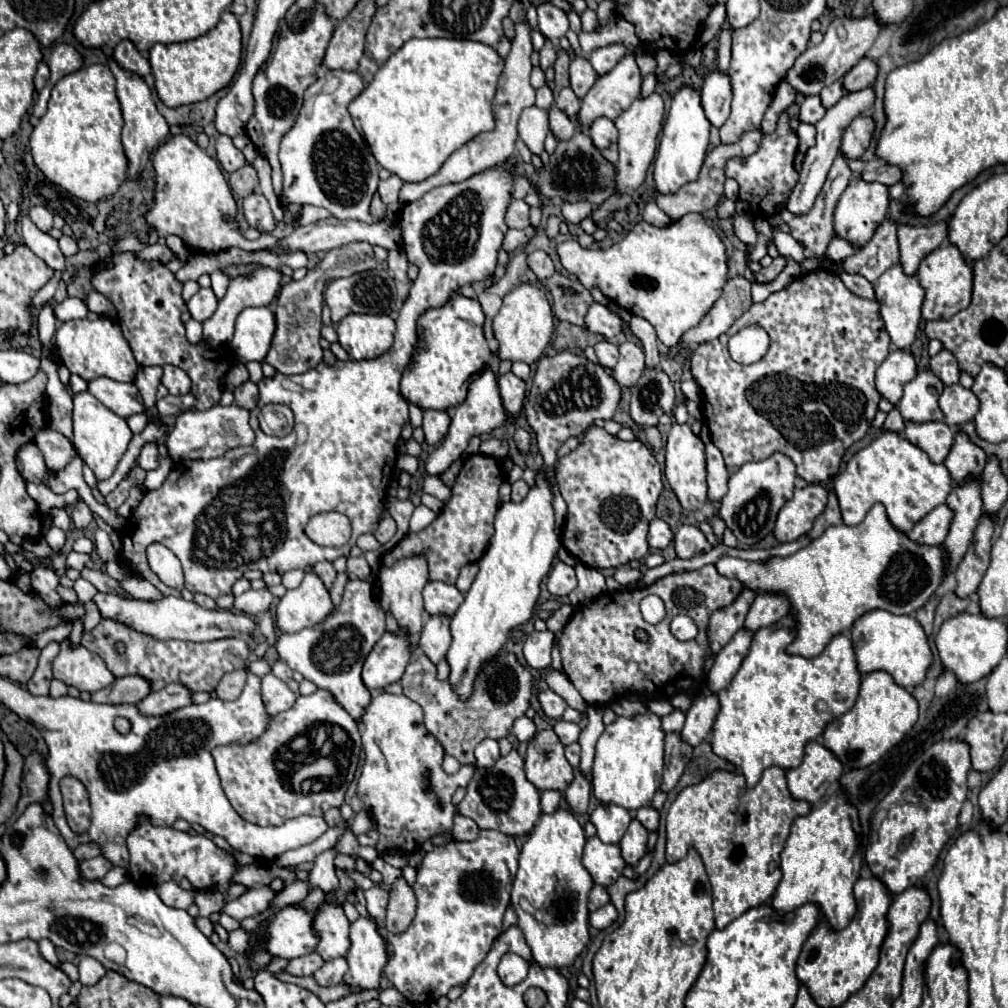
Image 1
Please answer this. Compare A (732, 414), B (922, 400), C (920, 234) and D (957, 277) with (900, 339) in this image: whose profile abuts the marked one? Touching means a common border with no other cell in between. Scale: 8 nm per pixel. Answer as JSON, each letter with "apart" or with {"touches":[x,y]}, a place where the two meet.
{"A":{"touches":[883,320]},"B":"apart","C":{"touches":[903,269]},"D":{"touches":[923,297]}}

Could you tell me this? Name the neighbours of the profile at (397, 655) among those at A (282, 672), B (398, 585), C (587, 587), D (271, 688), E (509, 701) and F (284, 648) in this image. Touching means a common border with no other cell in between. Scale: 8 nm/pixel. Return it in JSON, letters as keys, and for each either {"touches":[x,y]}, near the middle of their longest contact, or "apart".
{"A":"apart","B":{"touches":[406,631]},"C":"apart","D":"apart","E":{"touches":[406,666]},"F":{"touches":[364,662]}}

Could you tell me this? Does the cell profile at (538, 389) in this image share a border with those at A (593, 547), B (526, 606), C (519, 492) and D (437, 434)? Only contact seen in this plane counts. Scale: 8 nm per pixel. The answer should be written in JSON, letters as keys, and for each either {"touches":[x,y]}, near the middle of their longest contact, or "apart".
{"A":{"touches":[561,496]},"B":{"touches":[553,500]},"C":"apart","D":"apart"}

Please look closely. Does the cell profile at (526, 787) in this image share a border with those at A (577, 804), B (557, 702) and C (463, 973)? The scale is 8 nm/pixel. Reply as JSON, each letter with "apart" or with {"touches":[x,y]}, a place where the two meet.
{"A":"apart","B":"apart","C":{"touches":[500,831]}}

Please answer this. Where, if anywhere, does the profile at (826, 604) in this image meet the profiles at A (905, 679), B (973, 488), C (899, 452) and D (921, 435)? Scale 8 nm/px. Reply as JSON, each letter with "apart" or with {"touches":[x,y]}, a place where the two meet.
{"A":{"touches":[874,610]},"B":{"touches":[949,557]},"C":{"touches":[887,518]},"D":"apart"}

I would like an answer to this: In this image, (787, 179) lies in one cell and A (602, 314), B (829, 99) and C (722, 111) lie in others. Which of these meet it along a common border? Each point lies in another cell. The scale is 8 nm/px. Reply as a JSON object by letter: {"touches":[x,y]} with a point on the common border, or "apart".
{"A":"apart","B":"apart","C":"apart"}

